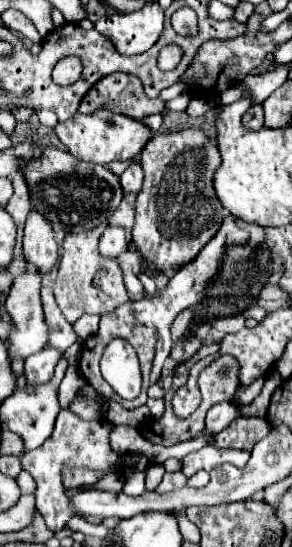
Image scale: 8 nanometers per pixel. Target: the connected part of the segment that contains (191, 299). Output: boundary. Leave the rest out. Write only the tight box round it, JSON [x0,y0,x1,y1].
[79,216,249,408]

